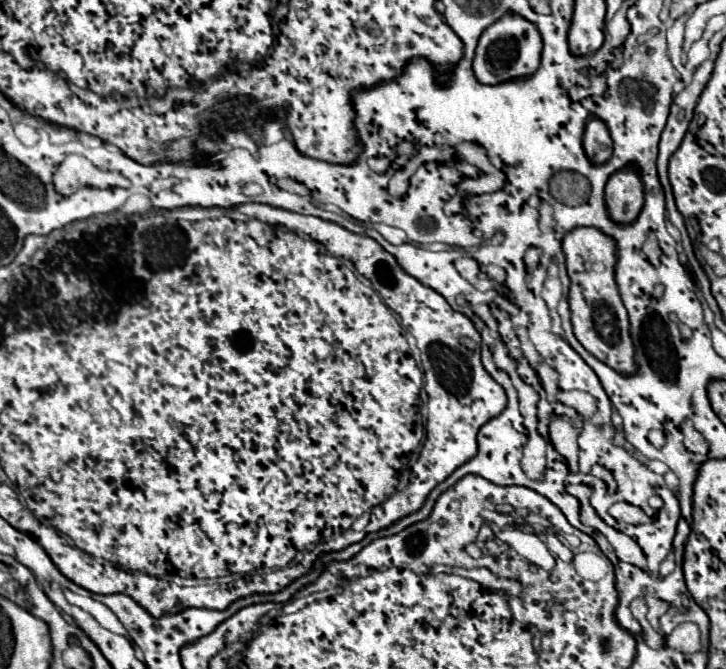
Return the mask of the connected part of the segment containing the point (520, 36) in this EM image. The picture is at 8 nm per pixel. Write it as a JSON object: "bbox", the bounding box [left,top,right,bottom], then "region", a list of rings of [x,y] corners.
{"bbox":[473,12,543,84],"region":[[[505,12],[481,34],[479,46],[475,50],[473,72],[477,80],[481,80],[483,84],[499,84],[501,80],[509,80],[509,76],[527,76],[537,70],[541,52],[543,52],[543,38],[537,26],[515,12]]]}

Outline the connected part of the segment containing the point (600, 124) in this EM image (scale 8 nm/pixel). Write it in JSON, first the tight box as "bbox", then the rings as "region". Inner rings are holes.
{"bbox":[583,116,613,164],"region":[[[595,116],[589,118],[589,122],[585,126],[583,146],[585,146],[589,160],[593,160],[595,164],[605,162],[613,154],[613,140],[611,140],[607,124],[603,120],[599,120]]]}

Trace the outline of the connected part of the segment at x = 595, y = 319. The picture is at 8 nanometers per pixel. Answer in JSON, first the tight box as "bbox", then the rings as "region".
{"bbox":[563,226,635,374],"region":[[[579,226],[563,238],[563,254],[571,280],[569,310],[575,338],[583,344],[587,352],[609,364],[613,370],[623,374],[633,372],[635,360],[633,342],[629,336],[629,320],[615,282],[617,242],[593,226]]]}

